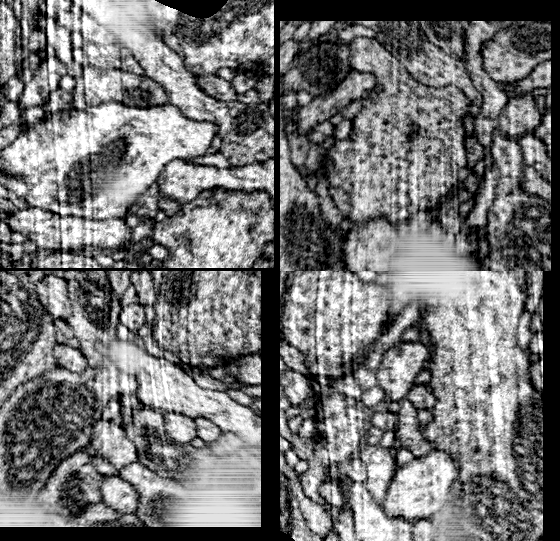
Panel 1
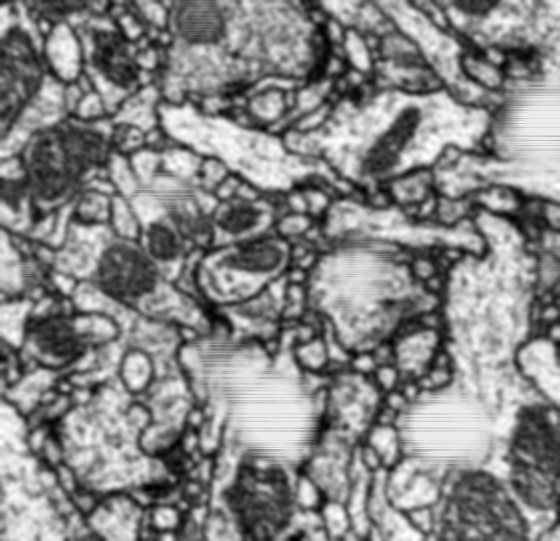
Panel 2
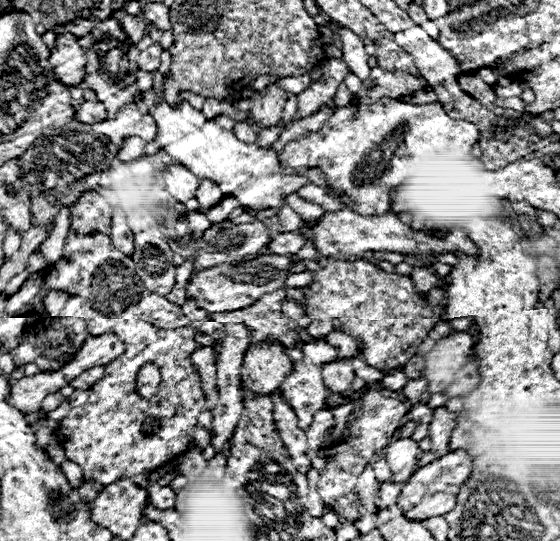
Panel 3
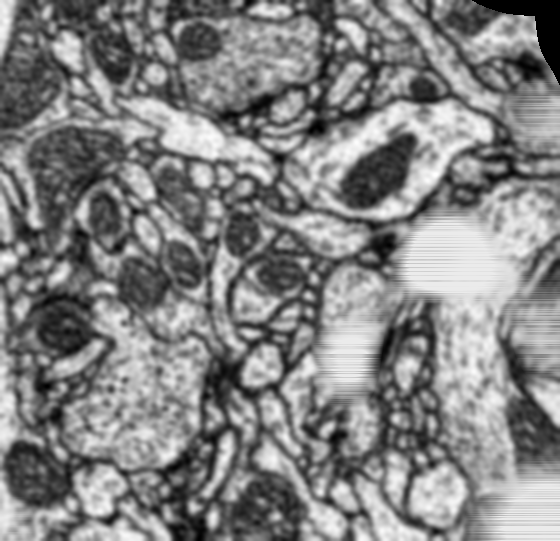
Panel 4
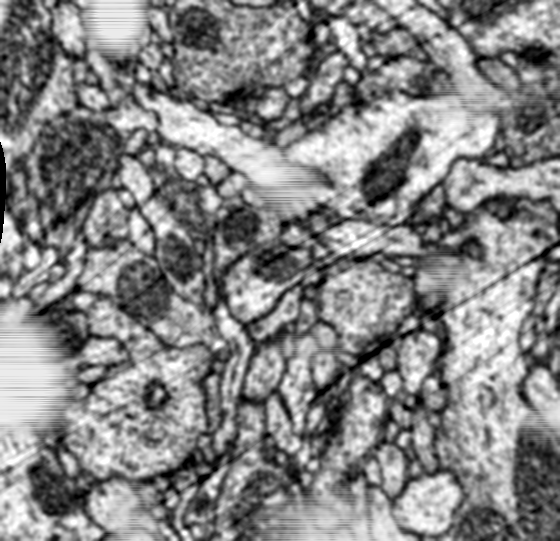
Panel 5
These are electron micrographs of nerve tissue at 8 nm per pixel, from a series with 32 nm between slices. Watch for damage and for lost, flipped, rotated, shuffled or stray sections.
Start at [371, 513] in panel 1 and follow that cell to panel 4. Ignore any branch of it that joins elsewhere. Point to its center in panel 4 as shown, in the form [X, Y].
[403, 540]

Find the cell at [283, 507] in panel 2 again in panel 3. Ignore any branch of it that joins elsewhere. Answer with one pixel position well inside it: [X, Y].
[264, 517]

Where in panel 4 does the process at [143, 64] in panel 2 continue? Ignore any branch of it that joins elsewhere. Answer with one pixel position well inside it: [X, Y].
[156, 75]

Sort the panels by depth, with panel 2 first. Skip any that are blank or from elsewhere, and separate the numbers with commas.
2, 3, 5, 1, 4

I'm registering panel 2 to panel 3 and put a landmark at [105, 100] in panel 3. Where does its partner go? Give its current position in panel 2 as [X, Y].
[102, 92]

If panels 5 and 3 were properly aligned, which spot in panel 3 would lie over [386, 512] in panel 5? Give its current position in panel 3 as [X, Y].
[392, 503]

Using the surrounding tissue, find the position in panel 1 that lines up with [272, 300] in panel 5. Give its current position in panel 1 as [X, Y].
[525, 69]

